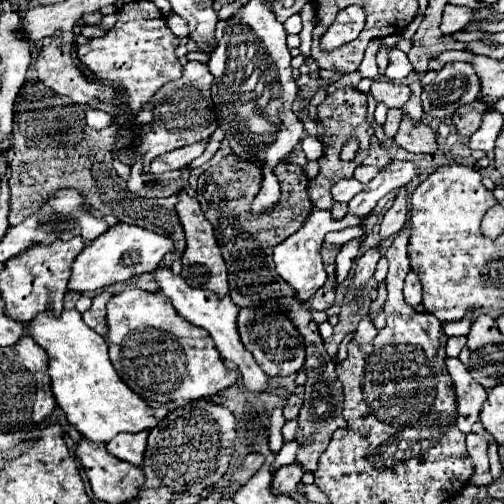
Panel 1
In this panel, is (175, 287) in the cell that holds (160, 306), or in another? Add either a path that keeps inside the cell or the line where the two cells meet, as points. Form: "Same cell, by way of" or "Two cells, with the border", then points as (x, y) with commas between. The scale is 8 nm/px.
Two cells, with the border (160, 291), (171, 300), (175, 310), (185, 320), (207, 330), (208, 335), (211, 335), (215, 343), (215, 348), (217, 348), (222, 357)

